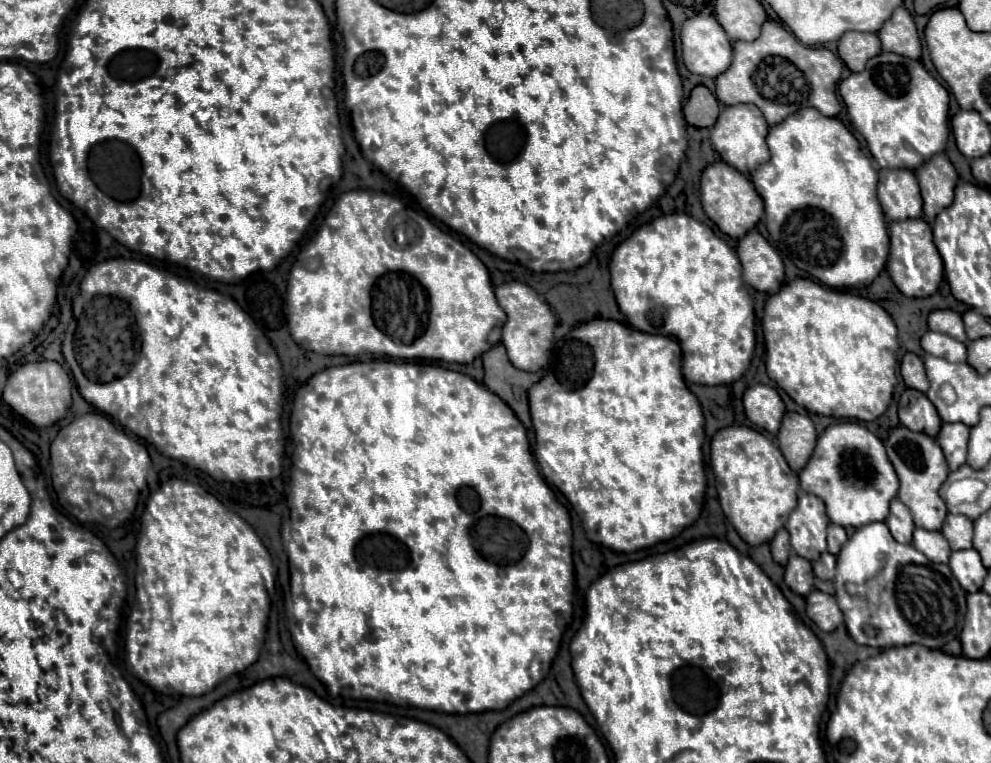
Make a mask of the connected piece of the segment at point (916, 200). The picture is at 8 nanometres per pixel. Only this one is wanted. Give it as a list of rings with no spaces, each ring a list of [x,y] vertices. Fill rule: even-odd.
[[[879,170],[879,204],[889,220],[921,218],[921,192],[909,170]]]

